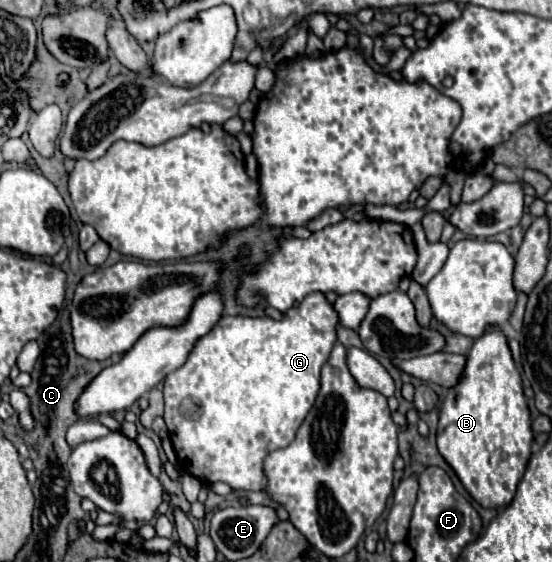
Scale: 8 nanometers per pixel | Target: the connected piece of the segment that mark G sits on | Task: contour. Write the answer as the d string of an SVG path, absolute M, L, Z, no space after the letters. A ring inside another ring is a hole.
M312 293L308 295L298 307L292 307L286 311L286 317L282 321L274 321L270 317L222 317L212 329L210 333L206 333L204 337L200 337L186 363L182 367L178 367L176 371L172 371L170 375L166 375L164 379L164 387L162 387L162 393L164 393L164 421L168 425L168 431L170 431L170 441L176 449L176 455L178 455L178 463L180 467L194 475L196 479L200 479L204 485L212 485L216 481L224 481L228 483L234 491L262 491L266 487L266 477L264 477L264 471L262 471L262 461L264 457L274 451L274 449L280 449L280 447L286 447L294 441L296 437L296 431L300 427L300 423L304 421L304 417L308 415L308 411L312 409L314 401L316 401L316 395L318 395L318 389L320 389L320 369L322 365L328 361L330 357L330 351L334 347L334 341L336 341L336 325L338 325L338 315L334 311L334 307L324 299L322 293Z

